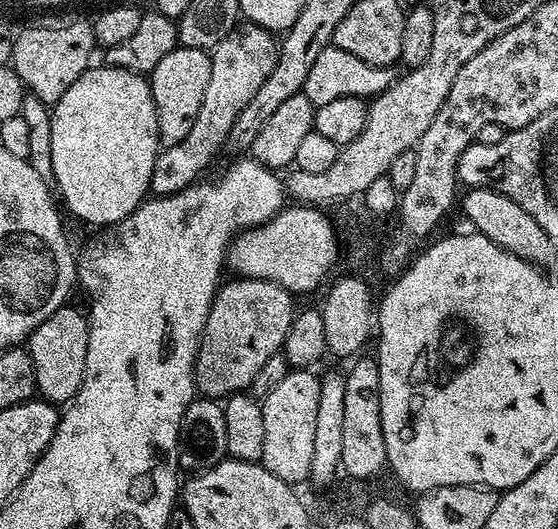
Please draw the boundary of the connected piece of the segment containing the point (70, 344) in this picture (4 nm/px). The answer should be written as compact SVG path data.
M63 305L47 321L43 321L27 340L27 350L35 365L37 395L47 403L67 405L79 393L83 385L83 373L87 365L87 341L89 320L70 305Z

